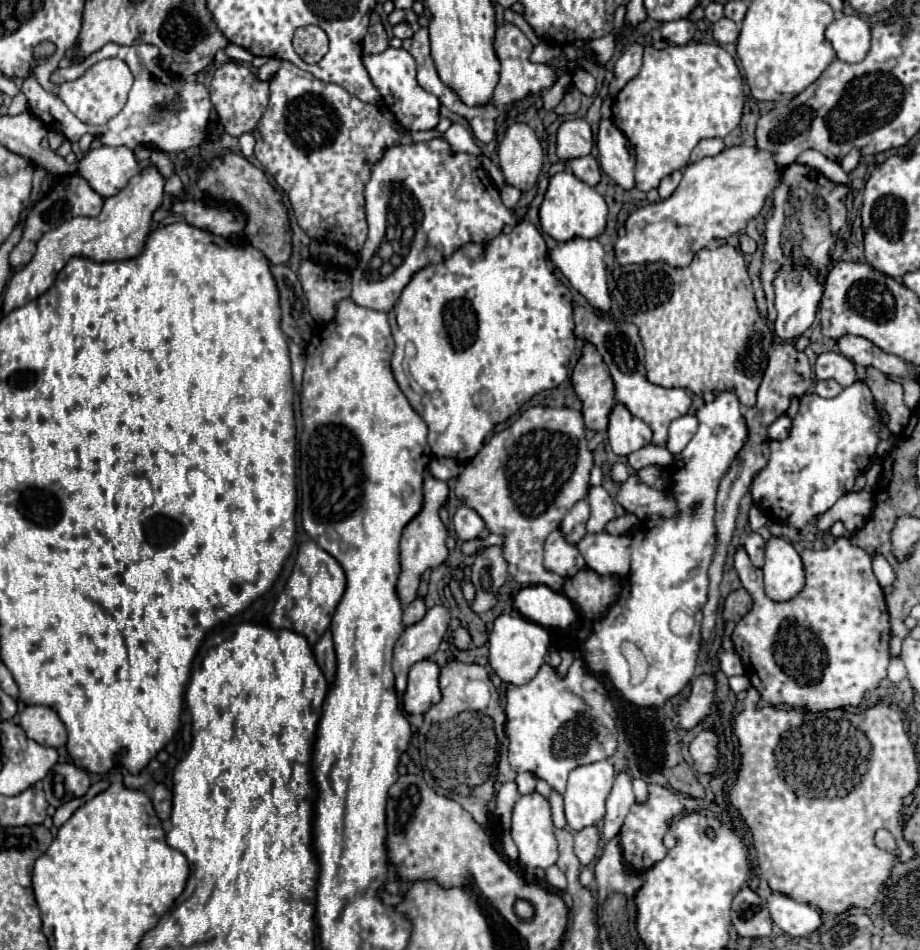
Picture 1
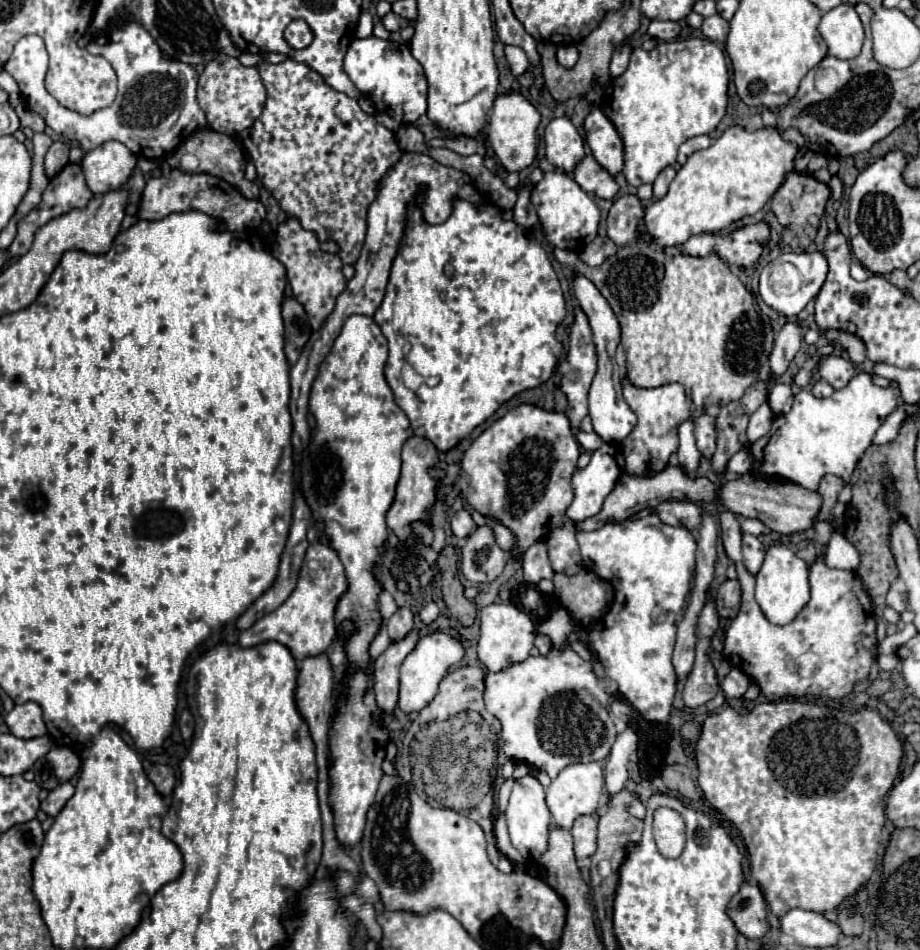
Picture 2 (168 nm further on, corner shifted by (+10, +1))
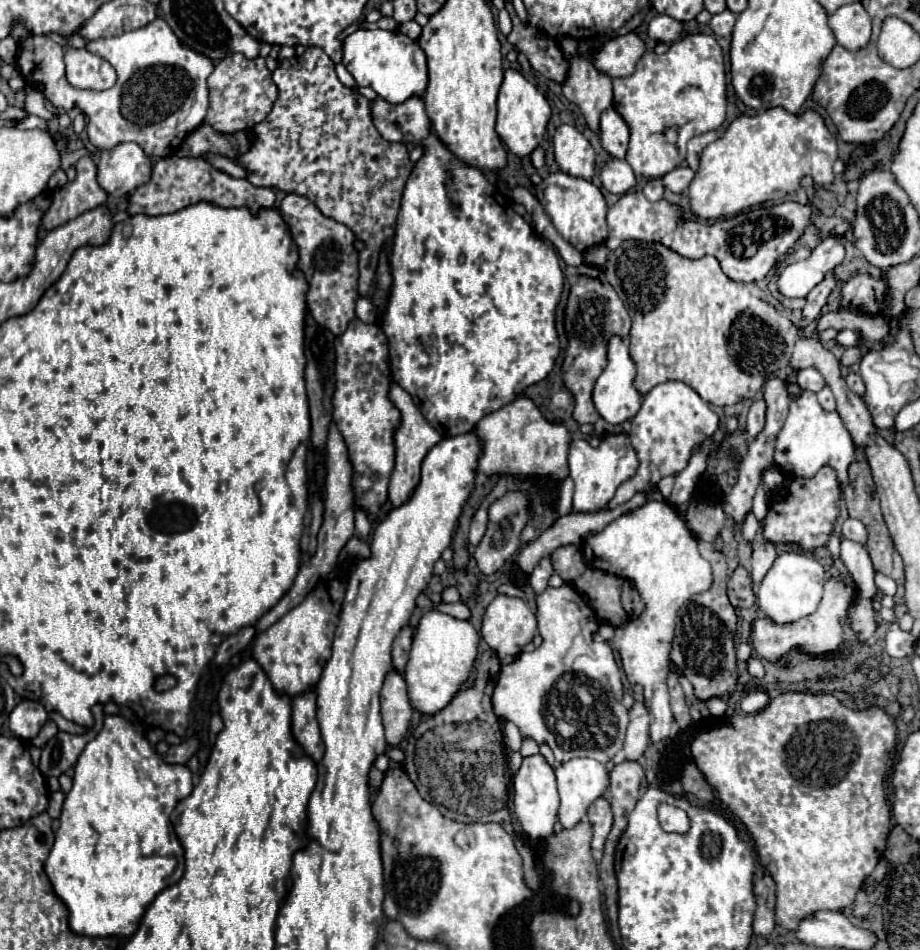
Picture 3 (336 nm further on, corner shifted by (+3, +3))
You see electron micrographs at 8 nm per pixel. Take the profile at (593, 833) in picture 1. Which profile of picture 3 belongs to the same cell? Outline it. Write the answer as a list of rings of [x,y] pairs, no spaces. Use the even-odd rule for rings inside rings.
[[[600,796],[592,802],[592,806],[588,808],[588,820],[594,824],[594,838],[592,838],[592,848],[594,850],[602,850],[606,836],[612,828],[612,810],[610,810],[610,802],[608,798]]]

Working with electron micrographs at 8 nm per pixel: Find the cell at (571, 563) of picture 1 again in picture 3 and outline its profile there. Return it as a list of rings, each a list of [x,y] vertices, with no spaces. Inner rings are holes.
[[[548,558],[540,560],[540,564],[534,568],[534,572],[530,574],[530,586],[534,590],[534,594],[540,594],[548,588],[548,578],[552,576],[552,562]]]

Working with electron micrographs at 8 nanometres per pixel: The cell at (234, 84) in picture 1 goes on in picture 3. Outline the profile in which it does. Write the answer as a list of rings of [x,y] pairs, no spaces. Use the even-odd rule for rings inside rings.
[[[242,54],[226,56],[210,74],[208,86],[210,86],[210,106],[204,122],[210,124],[216,132],[224,132],[224,134],[250,130],[252,126],[260,124],[268,116],[268,112],[272,110],[278,98],[278,88],[272,82],[272,76],[262,56],[254,60]]]

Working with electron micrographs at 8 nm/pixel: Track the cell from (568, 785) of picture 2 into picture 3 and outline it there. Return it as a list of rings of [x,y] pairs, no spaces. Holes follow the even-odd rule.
[[[572,758],[558,766],[560,808],[558,820],[564,828],[574,828],[586,818],[588,806],[606,792],[608,770],[602,762],[592,758]]]

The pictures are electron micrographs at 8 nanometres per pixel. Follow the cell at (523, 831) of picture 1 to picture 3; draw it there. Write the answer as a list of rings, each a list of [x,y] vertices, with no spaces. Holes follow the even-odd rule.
[[[542,754],[526,756],[522,760],[522,766],[514,774],[514,814],[518,822],[522,824],[524,832],[530,838],[548,838],[552,834],[556,812],[558,812],[558,790],[556,790],[556,774],[554,768],[548,764],[548,760]]]

